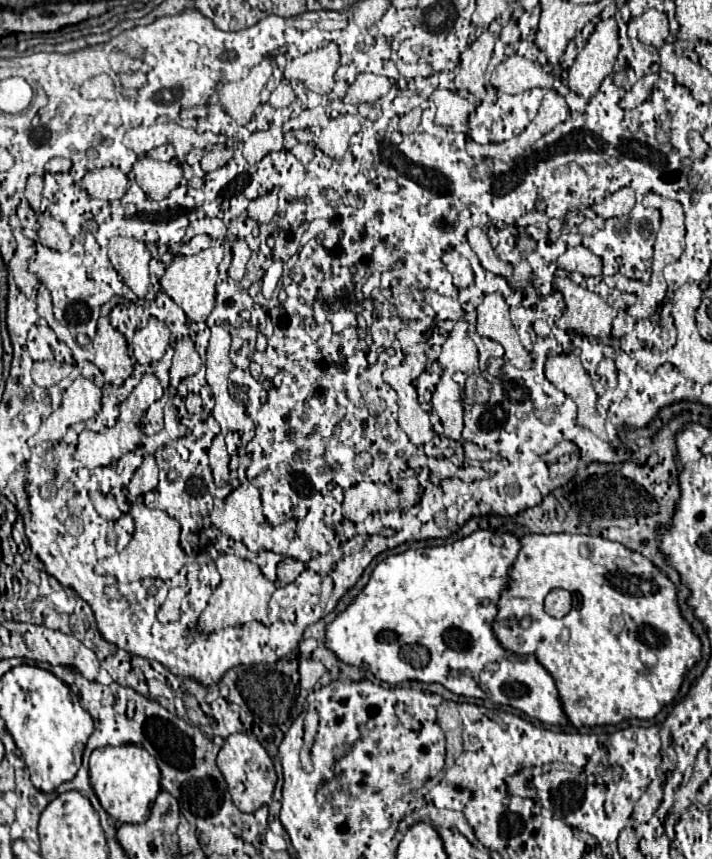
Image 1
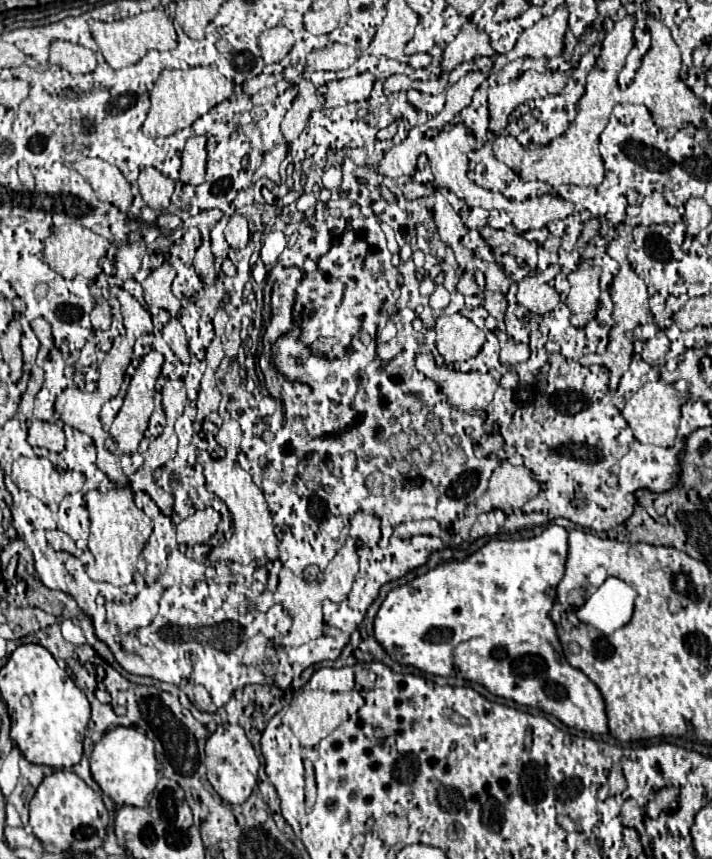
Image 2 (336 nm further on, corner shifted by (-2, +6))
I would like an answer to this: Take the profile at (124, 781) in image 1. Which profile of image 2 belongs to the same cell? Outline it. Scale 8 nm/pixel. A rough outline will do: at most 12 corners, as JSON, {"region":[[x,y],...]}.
{"region":[[133,727],[95,743],[91,775],[117,807],[147,805],[153,741]]}

